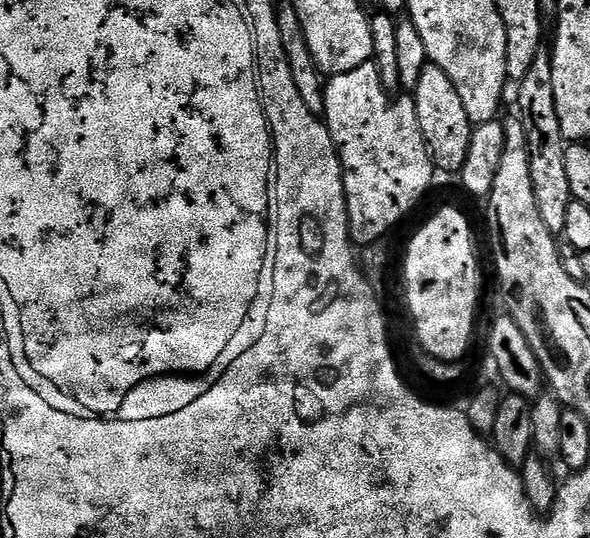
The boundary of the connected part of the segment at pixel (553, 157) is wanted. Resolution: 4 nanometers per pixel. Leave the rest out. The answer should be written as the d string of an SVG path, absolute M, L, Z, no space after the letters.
M542 48L538 56L534 56L534 64L530 64L530 72L522 76L522 80L515 87L516 102L520 105L518 117L522 128L526 132L526 148L530 152L530 180L534 184L534 200L538 204L538 216L542 216L542 224L550 228L550 232L557 236L563 235L566 228L566 208L574 201L570 180L566 176L566 152L568 146L562 136L562 124L558 124L558 108L554 104L554 80L552 79L552 52Z

